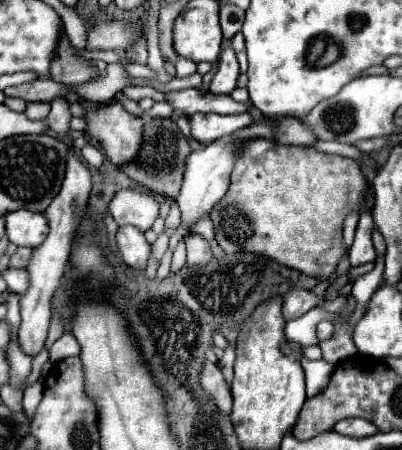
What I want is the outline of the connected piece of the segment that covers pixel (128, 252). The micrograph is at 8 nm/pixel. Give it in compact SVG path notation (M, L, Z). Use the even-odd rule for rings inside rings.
M129 224L119 226L115 240L117 240L119 254L127 266L135 266L135 268L147 266L149 244L147 244L147 240L139 228L129 226Z

